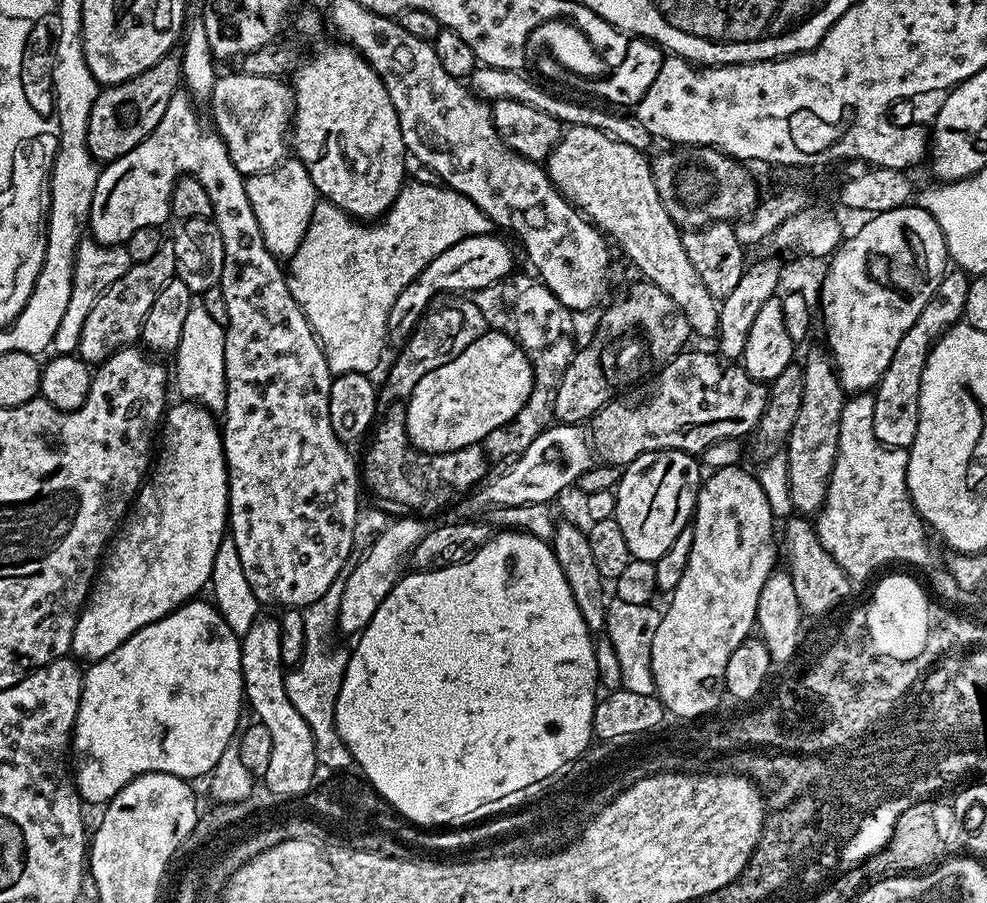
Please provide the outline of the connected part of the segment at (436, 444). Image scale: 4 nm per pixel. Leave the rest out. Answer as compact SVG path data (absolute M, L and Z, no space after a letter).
M489 330L470 342L470 346L450 362L429 369L415 386L412 395L406 400L408 441L413 449L429 454L453 452L459 448L469 448L472 444L480 444L491 431L511 423L522 406L527 405L531 393L532 364L528 361L528 355L511 336Z

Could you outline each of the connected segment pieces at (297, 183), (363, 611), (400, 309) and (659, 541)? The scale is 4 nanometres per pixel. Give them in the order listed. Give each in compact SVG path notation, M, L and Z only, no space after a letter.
M295 158L285 159L270 172L259 172L245 179L246 194L258 218L266 250L277 258L291 258L306 234L318 202L318 193L306 166Z
M404 514L401 517L401 520L386 525L377 534L376 541L369 546L368 553L361 558L360 564L353 563L351 565L351 568L353 567L352 573L350 573L350 568L347 575L343 577L344 589L340 599L340 609L336 615L337 629L343 635L345 632L346 635L355 637L363 632L364 627L374 618L378 606L382 606L382 602L390 594L390 590L405 571L404 563L406 565L409 563L418 542L422 542L426 531L425 521L412 514Z
M463 236L454 246L442 250L434 262L422 269L392 301L388 312L388 335L407 338L420 317L428 310L429 304L441 294L471 294L474 290L490 286L503 280L513 271L512 248L500 236Z
M658 450L657 452L647 452L638 458L634 458L634 462L627 464L621 471L620 483L614 489L616 494L616 514L614 518L618 522L618 526L622 526L622 535L626 538L626 546L630 546L630 554L633 558L655 562L658 558L662 558L662 554L666 554L666 550L670 550L670 542L674 542L674 538L678 538L678 534L682 534L682 530L689 527L696 511L696 495L700 492L702 483L700 470L702 471L701 461L693 453L683 452L682 450Z

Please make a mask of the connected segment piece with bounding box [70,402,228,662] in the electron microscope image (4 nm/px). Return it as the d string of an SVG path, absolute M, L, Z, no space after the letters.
M173 403L165 411L162 421L164 449L160 452L160 461L151 465L150 475L140 485L123 529L124 536L115 537L106 563L99 569L92 591L80 610L70 649L77 661L95 662L106 658L135 632L170 615L175 608L199 597L203 593L200 591L209 587L214 558L220 543L226 539L228 528L228 468L224 464L222 428L217 417L204 405L179 403Z

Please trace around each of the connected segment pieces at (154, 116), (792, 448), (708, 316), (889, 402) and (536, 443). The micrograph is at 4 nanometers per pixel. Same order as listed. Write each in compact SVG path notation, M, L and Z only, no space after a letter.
M179 55L163 56L150 70L138 74L121 84L109 84L101 87L96 96L94 106L88 119L86 146L97 162L107 162L122 158L122 154L130 154L142 138L162 122L162 114L166 114L166 106L170 106L170 98L181 91Z
M820 348L810 349L808 357L802 360L802 406L798 406L798 418L794 418L794 426L786 441L790 499L800 514L818 513L827 498L828 481L838 454L839 419L846 401L832 357Z
M573 124L548 154L546 171L565 200L611 237L614 244L616 239L643 279L674 298L697 337L715 337L720 317L718 301L698 278L690 258L686 258L681 229L666 214L666 206L658 198L658 186L654 186L649 157L644 155L641 149L607 136L602 130Z
M959 270L944 273L938 290L930 298L930 302L926 302L922 314L918 314L918 322L914 322L914 326L910 326L910 330L902 334L902 342L898 342L894 358L890 358L890 366L886 366L874 389L874 434L887 448L909 449L914 442L914 434L918 434L922 370L940 335L963 317L968 282L969 277Z
M556 422L545 428L544 432L538 433L530 442L530 446L507 465L509 468L501 476L493 475L475 493L476 500L484 504L483 506L497 508L523 504L548 504L557 499L563 487L575 485L578 477L586 474L586 470L590 470L593 463L594 449L585 429L574 424Z

